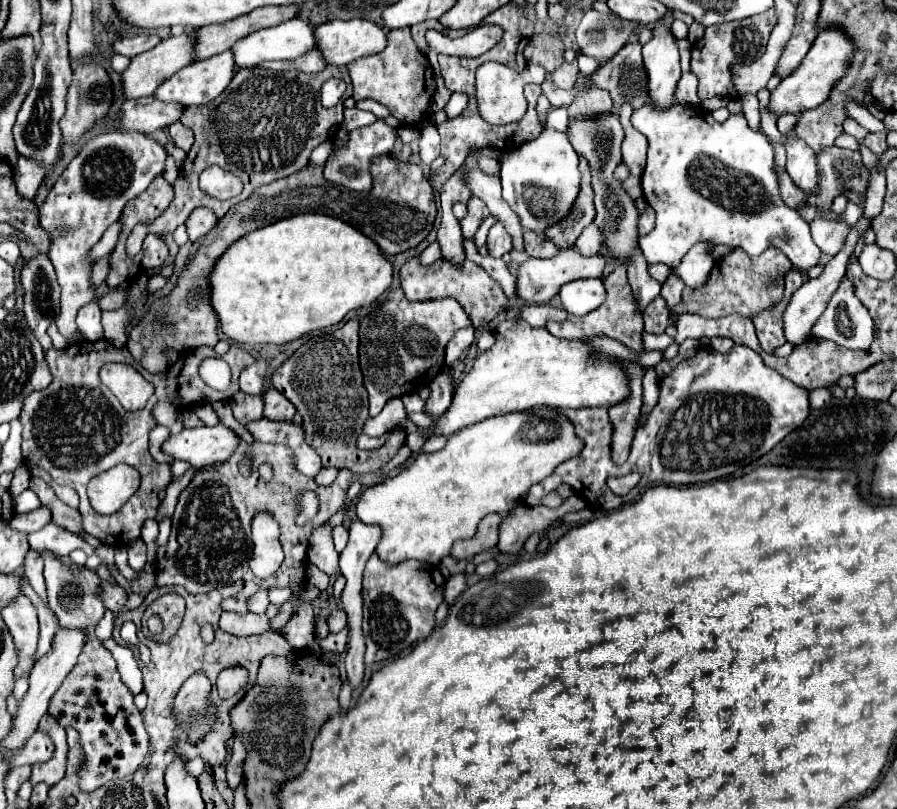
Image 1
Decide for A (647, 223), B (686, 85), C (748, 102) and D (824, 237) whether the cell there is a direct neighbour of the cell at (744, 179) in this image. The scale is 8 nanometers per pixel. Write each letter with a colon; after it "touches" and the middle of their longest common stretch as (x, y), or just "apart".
A: touches (654, 221)
B: touches (686, 106)
C: touches (748, 123)
D: touches (813, 239)

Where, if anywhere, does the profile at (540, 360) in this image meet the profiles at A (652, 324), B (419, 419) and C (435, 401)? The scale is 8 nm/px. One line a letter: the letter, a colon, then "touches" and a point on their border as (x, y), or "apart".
A: apart
B: touches (430, 427)
C: touches (449, 404)

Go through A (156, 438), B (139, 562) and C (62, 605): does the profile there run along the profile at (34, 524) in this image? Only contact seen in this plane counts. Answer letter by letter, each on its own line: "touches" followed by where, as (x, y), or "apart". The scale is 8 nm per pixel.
A: apart
B: apart
C: apart

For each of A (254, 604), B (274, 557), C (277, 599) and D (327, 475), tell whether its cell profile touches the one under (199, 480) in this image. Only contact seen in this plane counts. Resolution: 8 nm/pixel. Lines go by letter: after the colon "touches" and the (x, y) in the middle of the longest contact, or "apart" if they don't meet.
A: touches (252, 595)
B: touches (252, 544)
C: touches (282, 588)
D: touches (327, 486)

